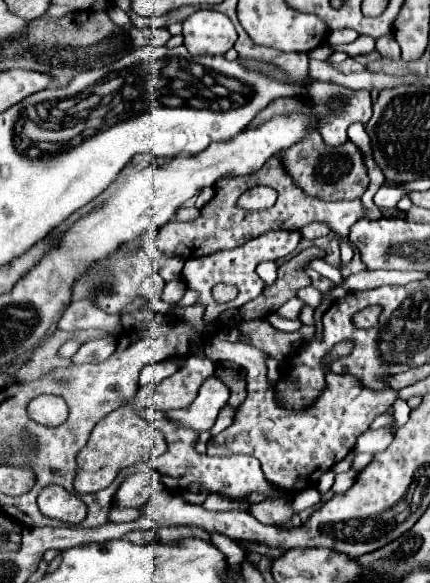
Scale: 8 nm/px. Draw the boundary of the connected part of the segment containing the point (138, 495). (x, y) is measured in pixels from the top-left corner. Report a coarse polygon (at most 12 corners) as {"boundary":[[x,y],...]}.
{"boundary":[[155,470],[139,472],[119,486],[117,508],[143,508],[161,490]]}

